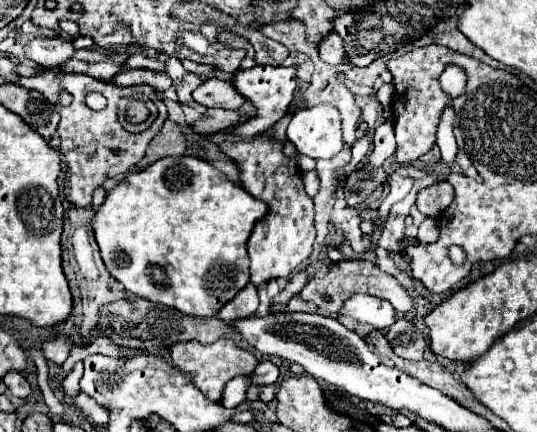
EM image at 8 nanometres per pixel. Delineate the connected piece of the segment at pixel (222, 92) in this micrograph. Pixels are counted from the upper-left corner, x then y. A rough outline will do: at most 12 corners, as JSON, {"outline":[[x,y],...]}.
{"outline":[[204,80],[194,100],[206,108],[238,110],[244,96],[224,80]]}

